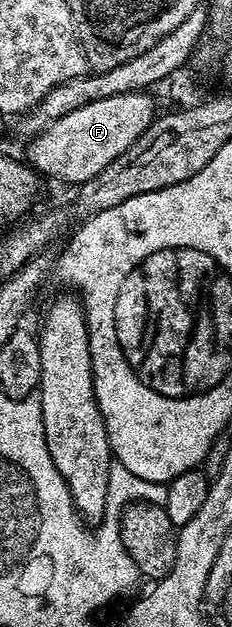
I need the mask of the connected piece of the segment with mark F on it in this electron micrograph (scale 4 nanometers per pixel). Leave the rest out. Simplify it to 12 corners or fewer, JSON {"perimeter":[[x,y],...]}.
{"perimeter":[[143,91],[103,97],[28,140],[29,166],[85,183],[155,118]]}

